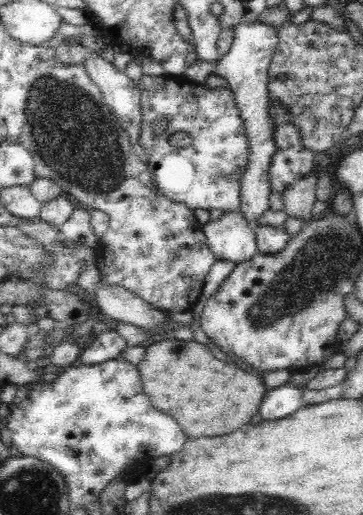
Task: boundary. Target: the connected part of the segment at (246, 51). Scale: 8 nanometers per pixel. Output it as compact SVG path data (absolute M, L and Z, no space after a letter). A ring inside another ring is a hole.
M243 21L233 25L233 43L229 52L220 57L212 74L227 80L230 93L233 95L239 119L243 128L247 145L244 173L239 179L240 210L247 217L249 224L255 226L254 218L270 208L269 194L271 181L269 168L271 160L277 154L275 141L275 122L271 117L271 105L268 95L268 68L272 52L275 50L277 35L276 27L262 22L247 23Z

